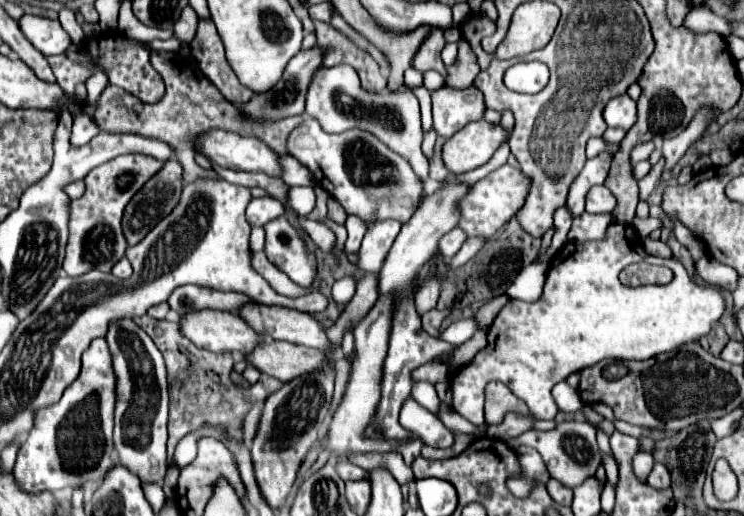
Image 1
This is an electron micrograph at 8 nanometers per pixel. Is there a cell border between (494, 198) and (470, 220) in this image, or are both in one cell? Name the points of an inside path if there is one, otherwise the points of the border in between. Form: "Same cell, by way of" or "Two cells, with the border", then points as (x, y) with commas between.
Same cell, by way of (485, 213)

